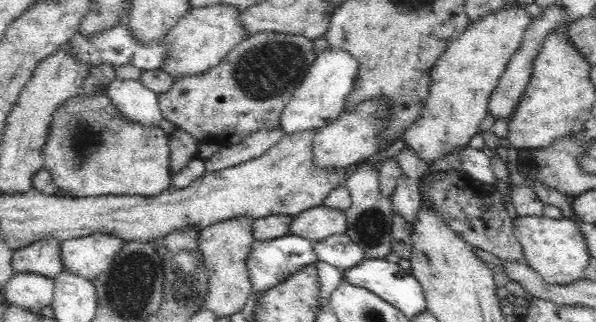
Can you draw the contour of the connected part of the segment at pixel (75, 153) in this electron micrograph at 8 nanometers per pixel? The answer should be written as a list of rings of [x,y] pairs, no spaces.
[[[106,94],[91,97],[77,95],[68,99],[55,111],[48,138],[43,148],[44,168],[51,172],[56,187],[71,193],[73,197],[143,196],[155,197],[170,189],[169,156],[167,137],[159,126],[144,126],[127,122],[110,104]]]

